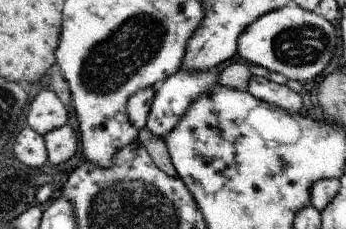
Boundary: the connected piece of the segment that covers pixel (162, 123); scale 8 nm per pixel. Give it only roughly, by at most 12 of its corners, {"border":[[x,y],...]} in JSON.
{"border":[[180,68],[157,85],[145,127],[165,138],[216,83]]}

